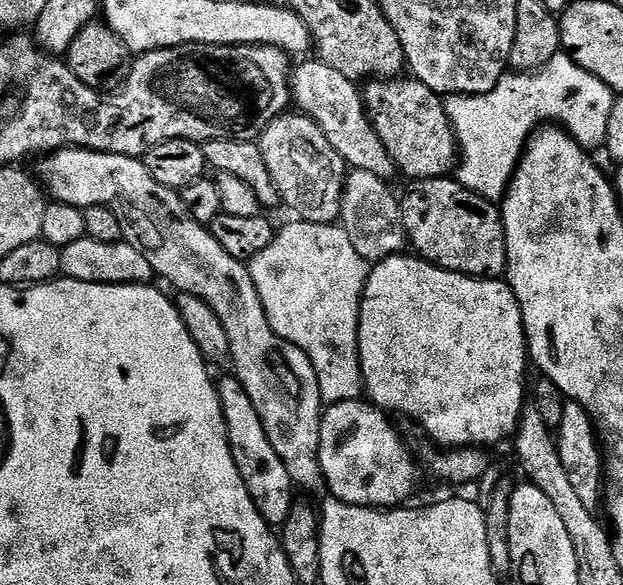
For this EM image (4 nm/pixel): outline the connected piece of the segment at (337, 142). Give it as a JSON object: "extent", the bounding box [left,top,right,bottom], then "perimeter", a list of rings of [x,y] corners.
{"extent":[291,61,398,181],"perimeter":[[[320,61],[313,63],[301,63],[291,71],[291,99],[297,103],[302,112],[316,121],[319,129],[331,141],[333,148],[341,154],[342,159],[352,170],[375,173],[375,177],[389,181],[392,175],[398,174],[397,167],[393,164],[392,157],[387,153],[383,141],[373,128],[373,122],[369,120],[369,112],[365,110],[363,91],[354,80],[343,77],[331,65]]]}

